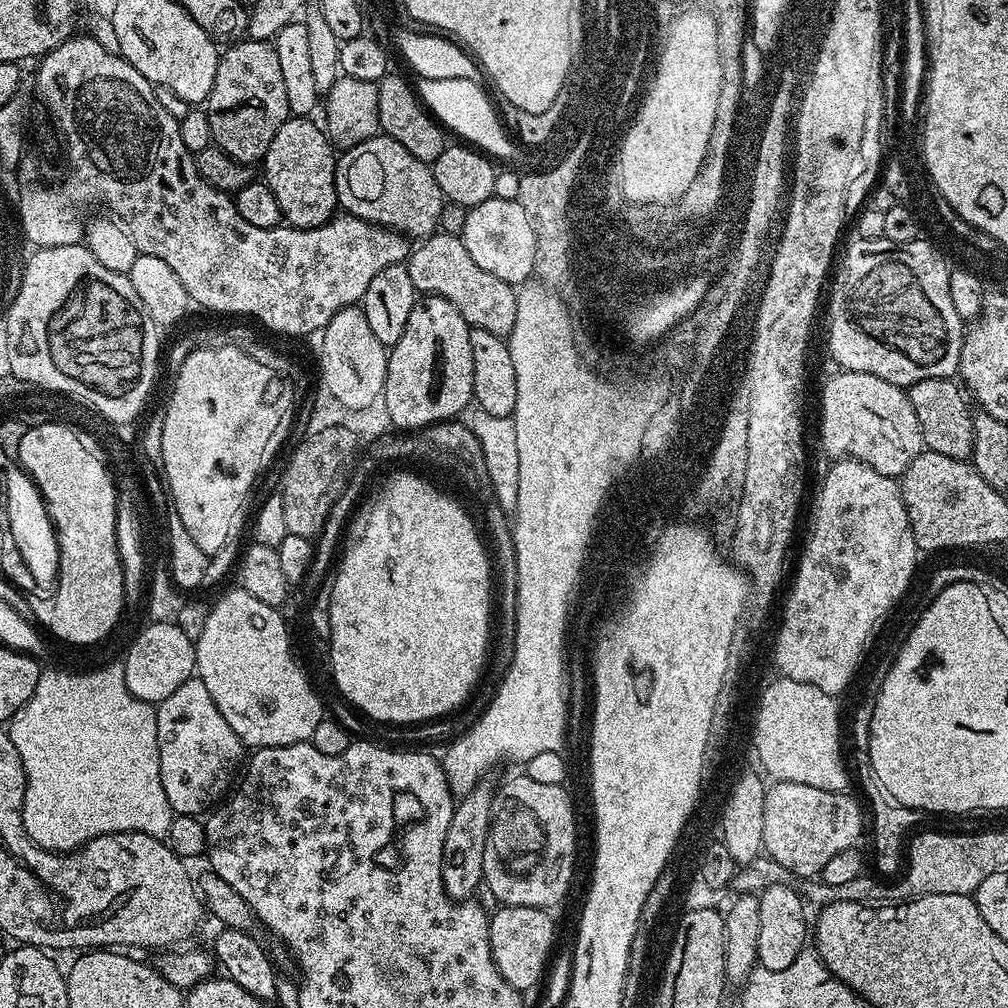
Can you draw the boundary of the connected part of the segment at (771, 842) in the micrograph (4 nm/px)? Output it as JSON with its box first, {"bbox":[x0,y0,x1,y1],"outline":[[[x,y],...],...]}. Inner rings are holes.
{"bbox":[762,782,860,878],"outline":[[[776,782],[764,793],[762,810],[763,851],[774,858],[796,878],[816,878],[820,871],[842,850],[853,847],[860,836],[860,808],[851,800],[847,791],[831,792],[799,782]]]}

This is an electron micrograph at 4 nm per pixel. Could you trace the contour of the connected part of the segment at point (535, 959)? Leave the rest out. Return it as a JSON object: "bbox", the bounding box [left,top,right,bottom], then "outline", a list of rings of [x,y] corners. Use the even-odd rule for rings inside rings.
{"bbox":[488,906,556,990],"outline":[[[500,906],[497,912],[491,913],[488,922],[488,937],[490,938],[490,950],[492,951],[492,961],[496,964],[498,974],[506,978],[506,982],[517,990],[532,988],[536,983],[539,985],[545,979],[546,965],[554,952],[554,942],[556,928],[552,925],[552,920],[547,911],[542,908],[531,908],[530,906]]]}

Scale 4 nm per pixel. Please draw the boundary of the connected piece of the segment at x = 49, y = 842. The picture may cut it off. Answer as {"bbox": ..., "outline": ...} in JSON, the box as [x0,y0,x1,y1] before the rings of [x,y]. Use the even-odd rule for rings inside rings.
{"bbox":[6,667,174,854],"outline":[[[123,667],[100,668],[97,672],[48,672],[41,671],[38,686],[34,686],[34,694],[14,713],[6,728],[8,737],[14,742],[14,750],[18,750],[20,761],[24,767],[24,829],[28,837],[40,848],[46,848],[57,854],[75,852],[83,848],[94,838],[104,836],[108,832],[141,832],[151,836],[167,837],[174,819],[170,802],[166,798],[166,790],[162,790],[162,774],[160,773],[160,751],[158,750],[158,722],[156,708],[145,700],[134,698],[124,681]]]}

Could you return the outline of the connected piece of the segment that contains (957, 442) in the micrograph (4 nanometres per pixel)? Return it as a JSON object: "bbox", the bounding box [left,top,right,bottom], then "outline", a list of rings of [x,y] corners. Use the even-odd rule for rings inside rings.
{"bbox":[907,378,974,460],"outline":[[[926,378],[913,384],[907,393],[910,406],[914,406],[914,418],[918,418],[918,426],[922,430],[925,449],[946,454],[946,458],[968,460],[974,446],[974,412],[968,409],[965,389],[952,378]]]}

